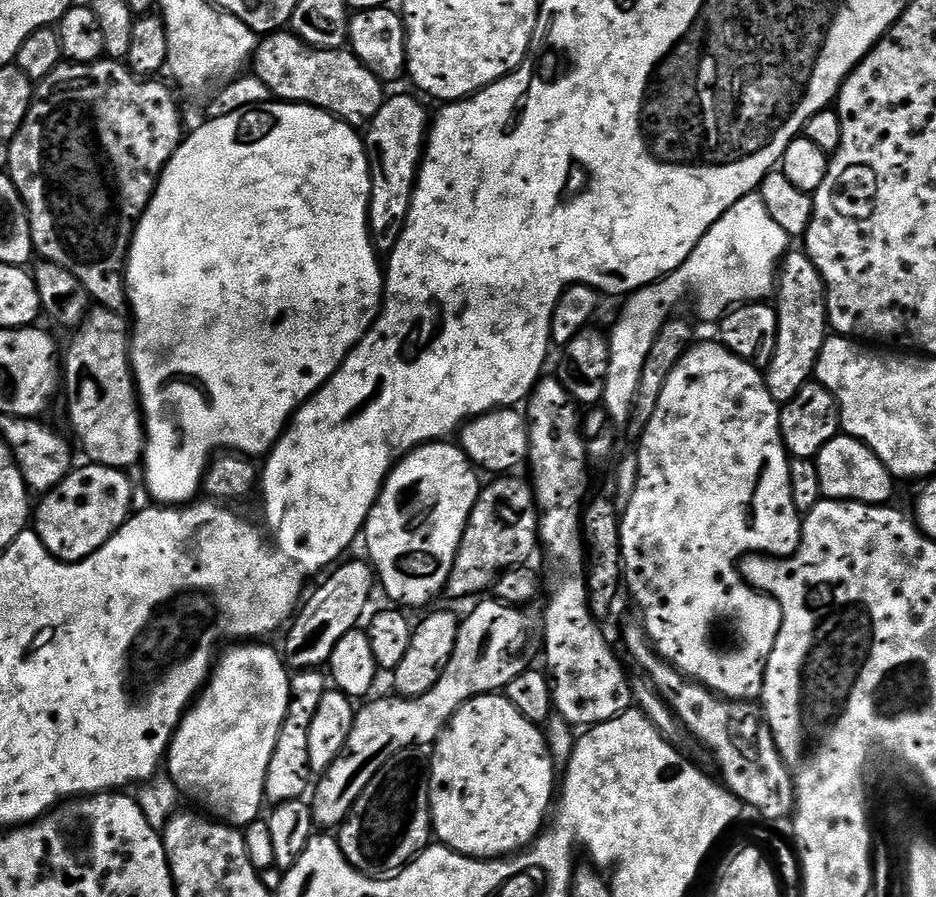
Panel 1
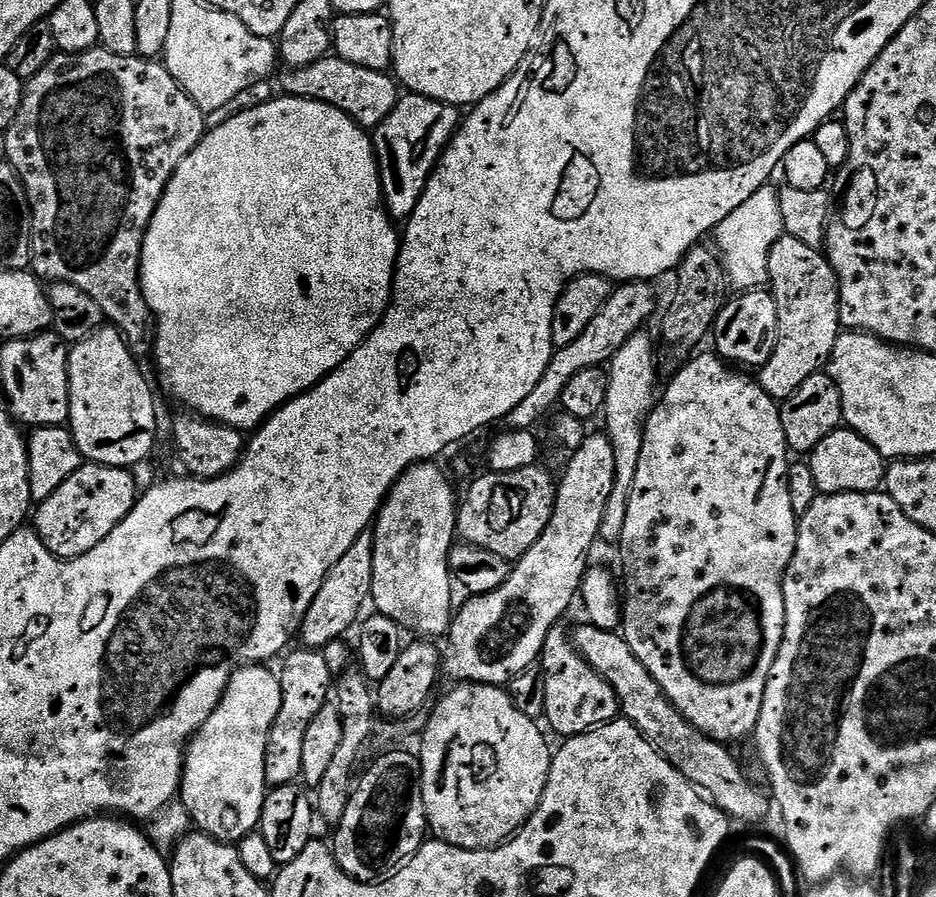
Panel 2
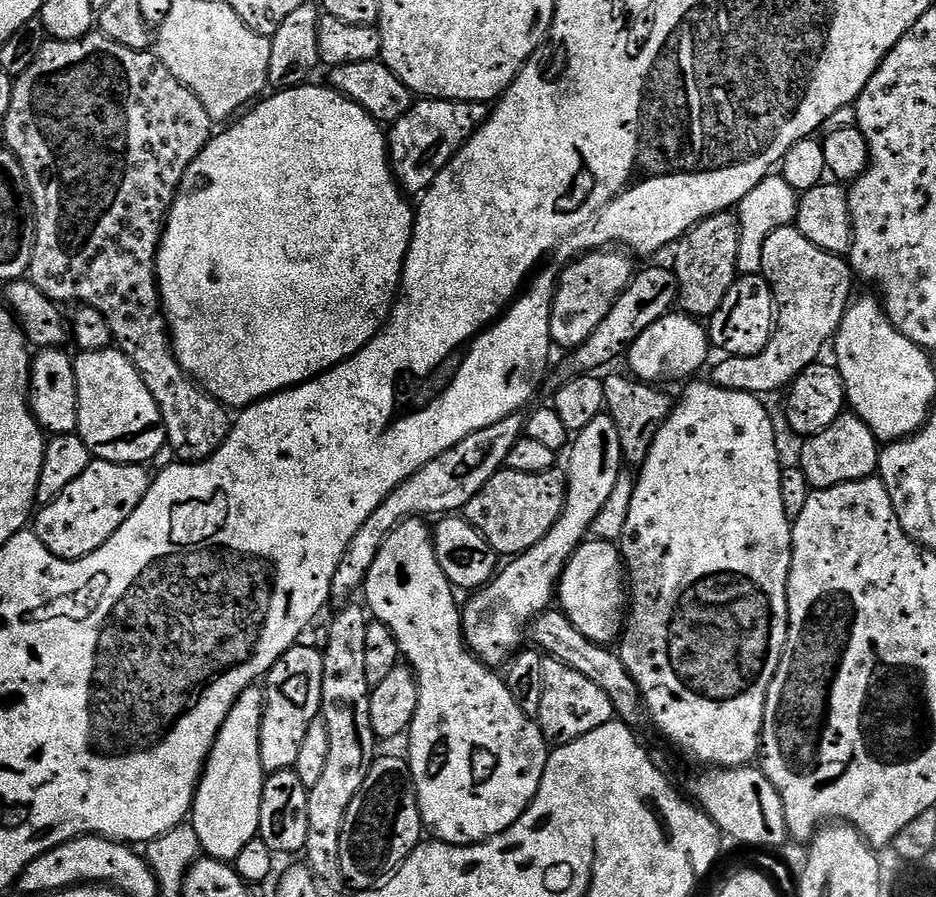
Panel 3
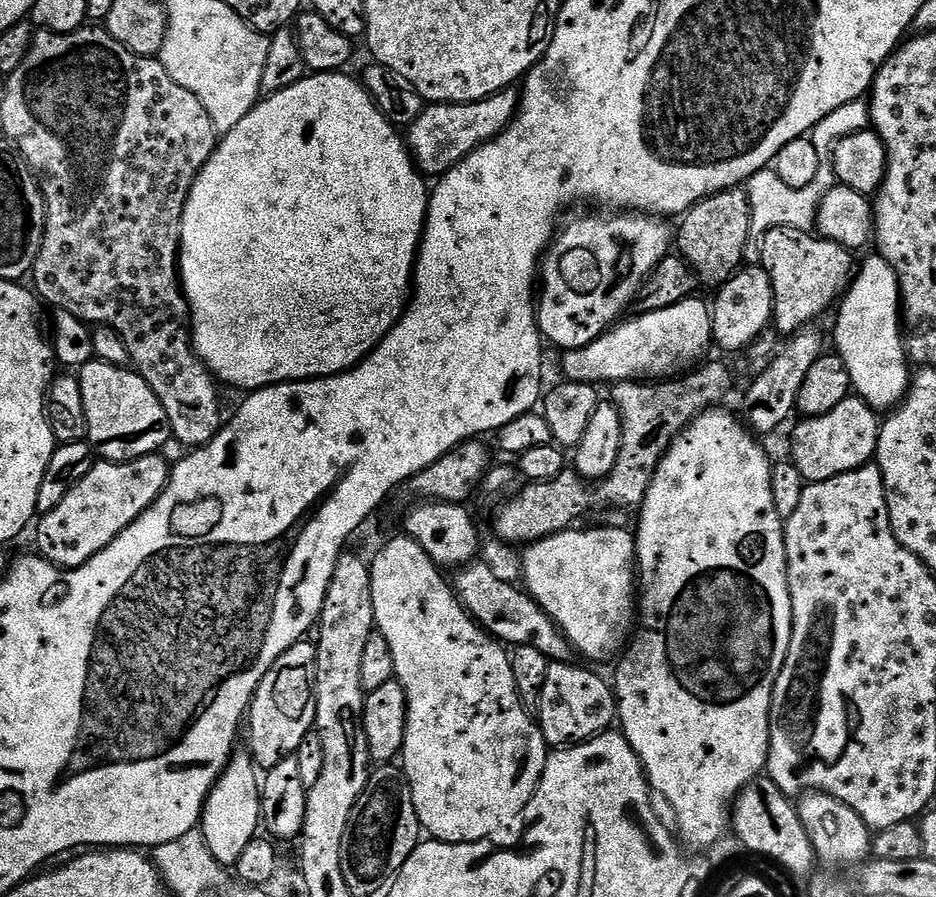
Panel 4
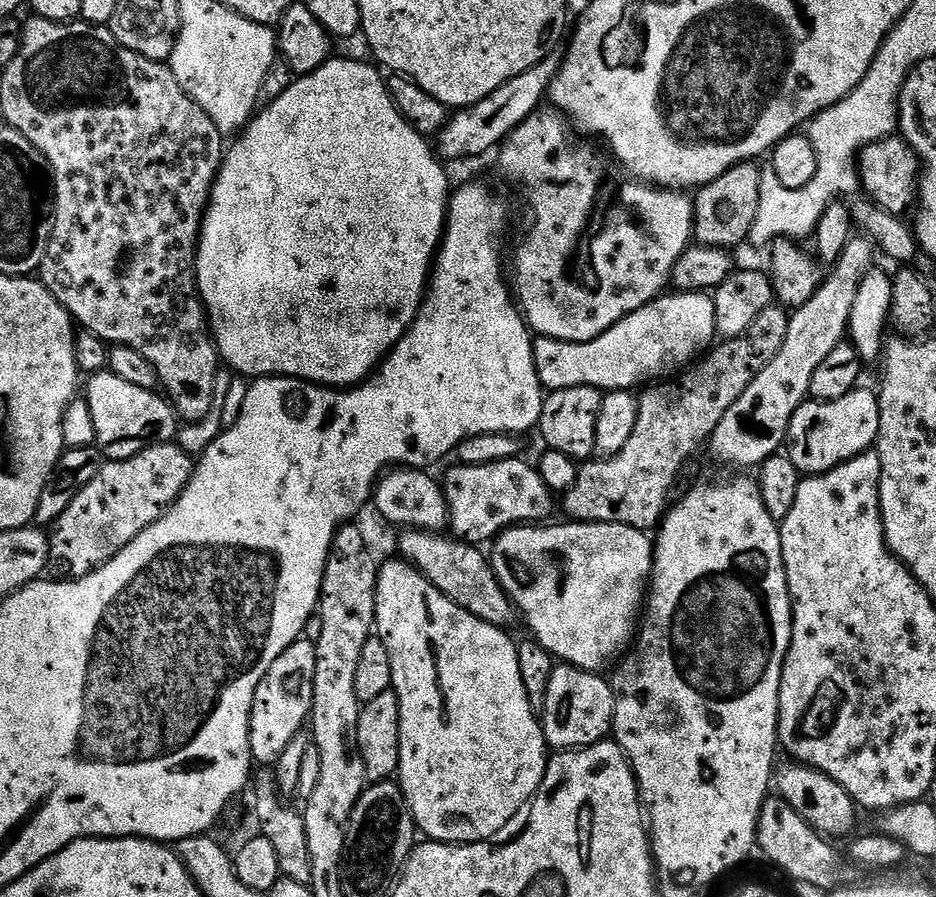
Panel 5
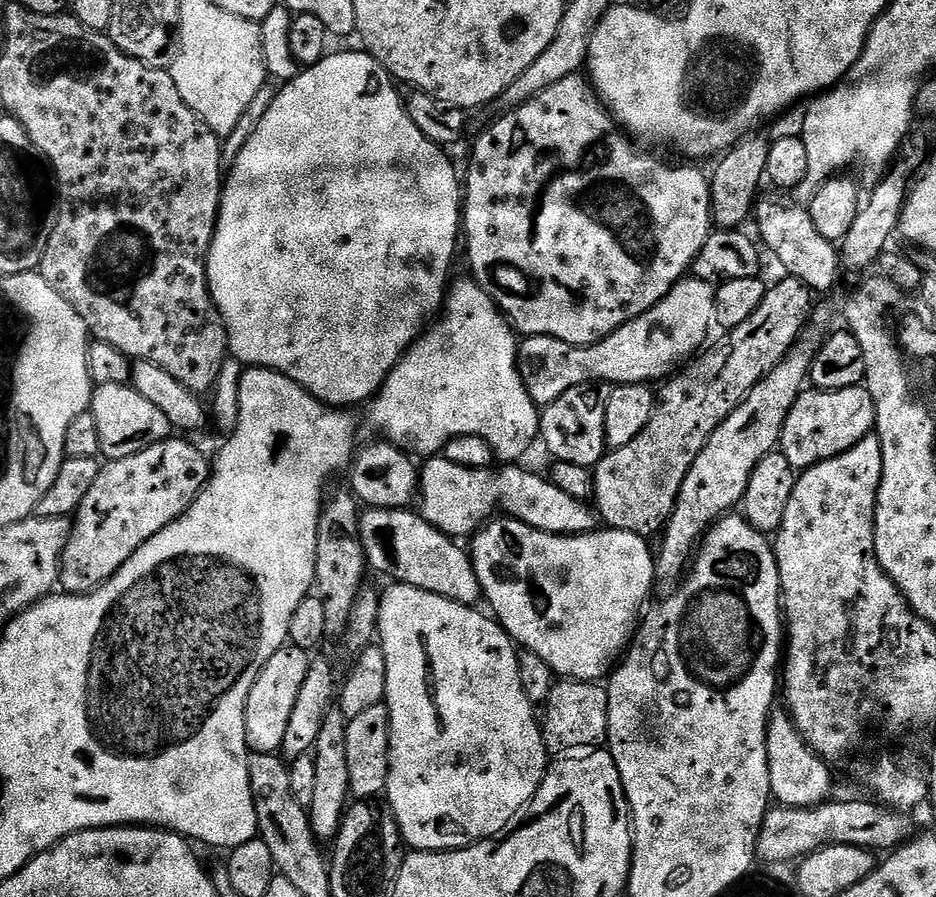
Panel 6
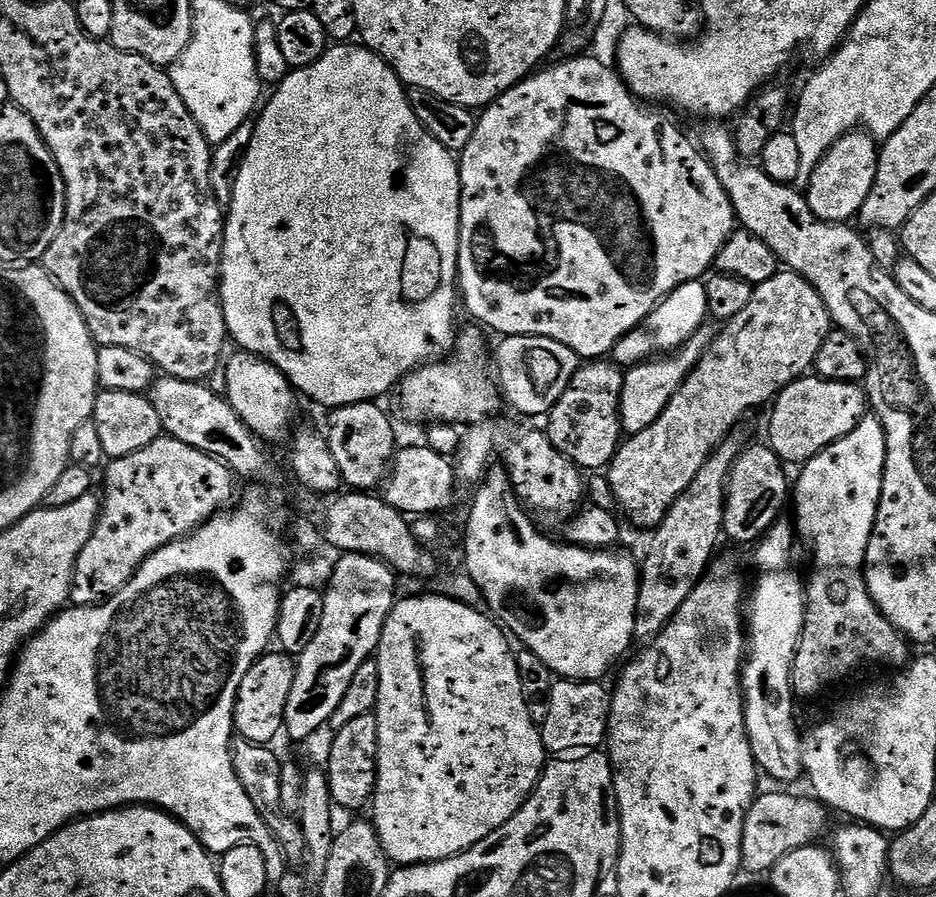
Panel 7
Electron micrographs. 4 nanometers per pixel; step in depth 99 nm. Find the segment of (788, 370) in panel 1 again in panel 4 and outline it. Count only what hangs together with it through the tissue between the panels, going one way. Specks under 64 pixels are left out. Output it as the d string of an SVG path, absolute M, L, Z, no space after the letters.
M775 228L759 241L759 267L770 274L774 290L772 319L781 337L791 338L802 328L809 327L828 307L835 305L848 290L854 275L853 253L830 242L819 234L797 228Z

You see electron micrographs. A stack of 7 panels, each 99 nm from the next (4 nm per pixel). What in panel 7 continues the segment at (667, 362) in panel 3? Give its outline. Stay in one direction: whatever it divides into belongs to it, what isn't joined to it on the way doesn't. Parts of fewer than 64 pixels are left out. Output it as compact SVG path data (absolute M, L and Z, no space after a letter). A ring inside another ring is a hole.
M691 280L678 286L637 328L630 330L630 334L617 342L614 349L615 363L627 370L636 364L643 364L645 360L663 358L679 350L699 328L705 327L709 319L707 289L707 283L700 280ZM505 336L499 342L494 348L494 376L503 403L524 416L547 417L570 386L570 378L582 367L581 356L570 346L541 336Z

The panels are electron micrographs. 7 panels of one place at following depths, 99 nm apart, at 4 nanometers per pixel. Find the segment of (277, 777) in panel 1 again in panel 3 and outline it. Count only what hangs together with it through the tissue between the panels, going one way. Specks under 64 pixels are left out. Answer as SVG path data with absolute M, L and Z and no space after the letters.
M319 647L291 648L271 670L263 685L264 717L260 727L260 753L265 773L281 772L287 768L295 769L298 754L310 722L320 716L322 702L322 666L324 654Z

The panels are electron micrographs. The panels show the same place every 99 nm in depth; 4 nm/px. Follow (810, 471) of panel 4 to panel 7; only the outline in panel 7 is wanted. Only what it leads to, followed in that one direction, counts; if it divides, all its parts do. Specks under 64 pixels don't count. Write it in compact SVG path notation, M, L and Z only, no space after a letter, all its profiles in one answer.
M808 374L778 393L771 408L772 417L768 420L767 443L785 465L803 466L810 458L826 450L826 446L838 442L838 438L846 438L846 434L850 434L850 430L854 430L854 426L858 426L858 422L862 422L862 418L869 415L870 401L867 391L859 383L830 382L821 376Z

